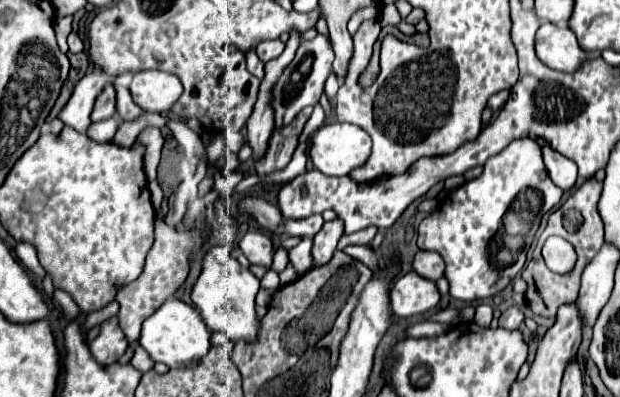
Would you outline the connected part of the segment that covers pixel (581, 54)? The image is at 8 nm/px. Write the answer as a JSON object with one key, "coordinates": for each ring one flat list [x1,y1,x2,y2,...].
{"coordinates":[[549,22,541,24,535,34,535,54,545,66,561,72,575,72,579,62,600,56,598,51,579,50,575,34,571,34,567,26,553,26]]}

